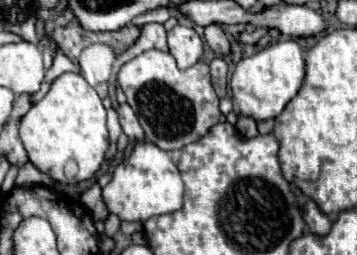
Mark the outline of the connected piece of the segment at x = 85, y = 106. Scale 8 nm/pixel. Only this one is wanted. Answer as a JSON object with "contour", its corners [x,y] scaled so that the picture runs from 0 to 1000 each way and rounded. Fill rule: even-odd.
{"contour":[[[179,286],[146,318],[140,357],[106,396],[56,482],[56,545],[90,631],[90,647],[140,686],[162,718],[224,718],[269,686],[291,639],[303,592],[303,498],[297,427],[269,349],[241,325],[224,286]],[[185,639],[213,639],[218,671],[196,702],[185,694]]]}

